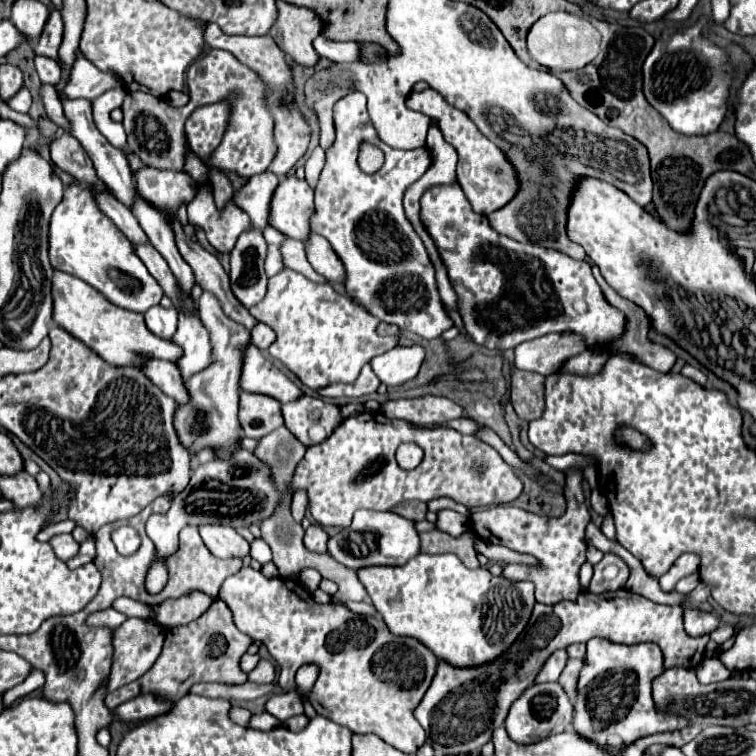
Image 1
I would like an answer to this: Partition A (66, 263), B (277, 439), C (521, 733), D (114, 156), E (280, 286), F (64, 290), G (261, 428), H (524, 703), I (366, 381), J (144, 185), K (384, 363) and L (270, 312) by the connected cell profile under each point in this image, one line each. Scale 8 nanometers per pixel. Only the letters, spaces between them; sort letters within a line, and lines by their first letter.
A
B
C H
D
E L
F
G
I
J
K

